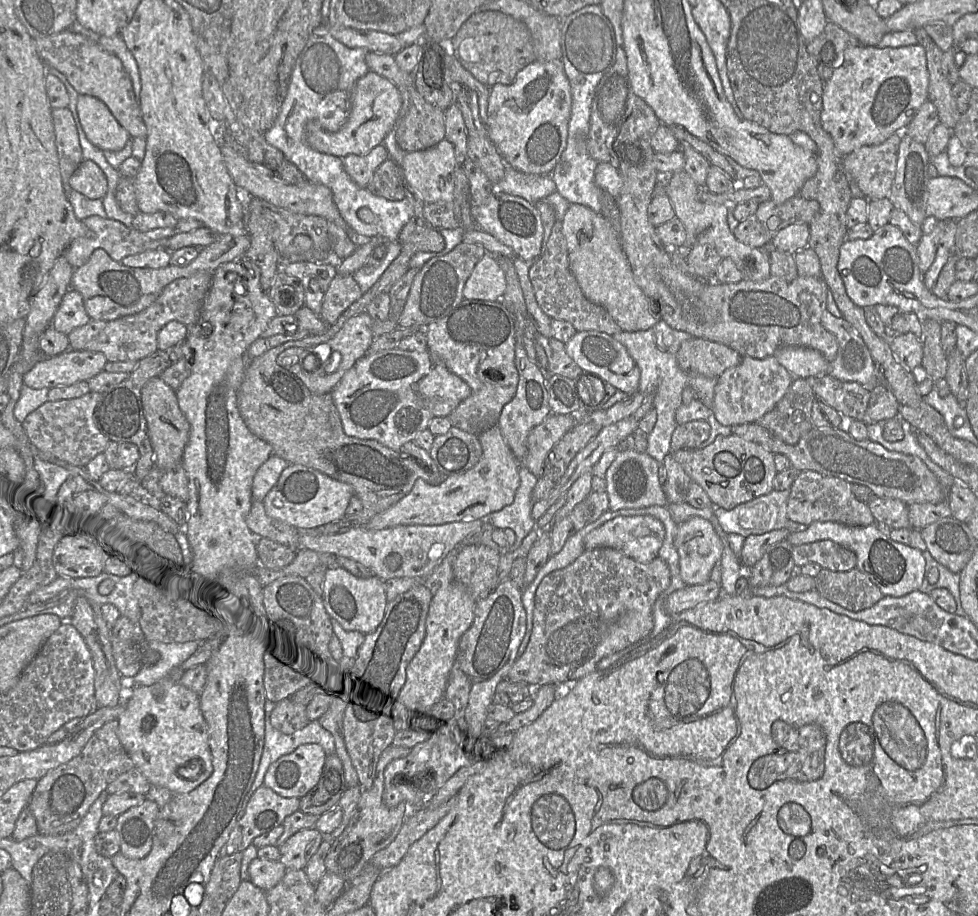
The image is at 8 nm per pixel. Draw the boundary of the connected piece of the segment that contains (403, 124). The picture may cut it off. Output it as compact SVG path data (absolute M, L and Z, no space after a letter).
M414 85L410 86L408 91L410 107L404 116L398 117L397 143L406 152L431 148L445 139L445 110L426 102Z

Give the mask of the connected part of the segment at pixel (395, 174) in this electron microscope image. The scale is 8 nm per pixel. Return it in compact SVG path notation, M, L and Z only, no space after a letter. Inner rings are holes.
M390 157L376 169L366 188L392 201L403 200L406 196L399 177L399 166Z

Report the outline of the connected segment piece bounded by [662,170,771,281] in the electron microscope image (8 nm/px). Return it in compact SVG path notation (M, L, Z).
M684 170L676 172L674 174L672 174L672 175L662 176L662 178L665 179L666 194L668 195L668 197L669 197L672 205L673 205L676 217L682 222L682 224L684 225L685 231L686 231L686 243L685 243L684 246L693 247L696 243L712 245L722 259L729 258L729 259L731 259L735 263L737 268L743 274L743 279L752 280L752 281L763 281L763 280L765 280L765 279L767 279L767 278L769 278L771 276L771 274L770 274L770 259L769 259L769 255L767 254L766 249L765 248L751 247L751 246L748 246L748 245L746 245L746 244L744 244L744 243L742 243L742 242L740 242L740 241L738 241L736 239L736 237L733 235L733 233L730 230L730 227L728 225L728 208L725 205L722 205L722 204L711 204L711 203L705 203L705 202L701 201L699 199L699 197L698 197L698 193L699 193L700 189L706 189L706 188L699 187L694 182L694 180Z

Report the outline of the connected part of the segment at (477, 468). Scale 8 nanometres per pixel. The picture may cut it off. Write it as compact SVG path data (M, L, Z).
M498 425L479 434L478 439L482 446L482 456L474 467L462 474L447 476L438 485L417 479L408 495L374 516L365 527L382 530L400 525L442 525L482 520L510 505L520 485L520 463L506 444Z

